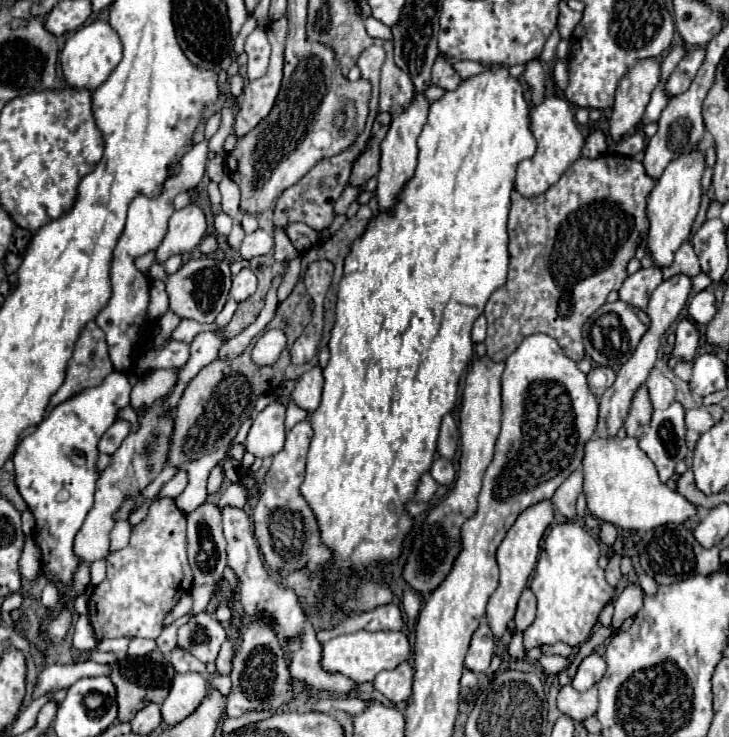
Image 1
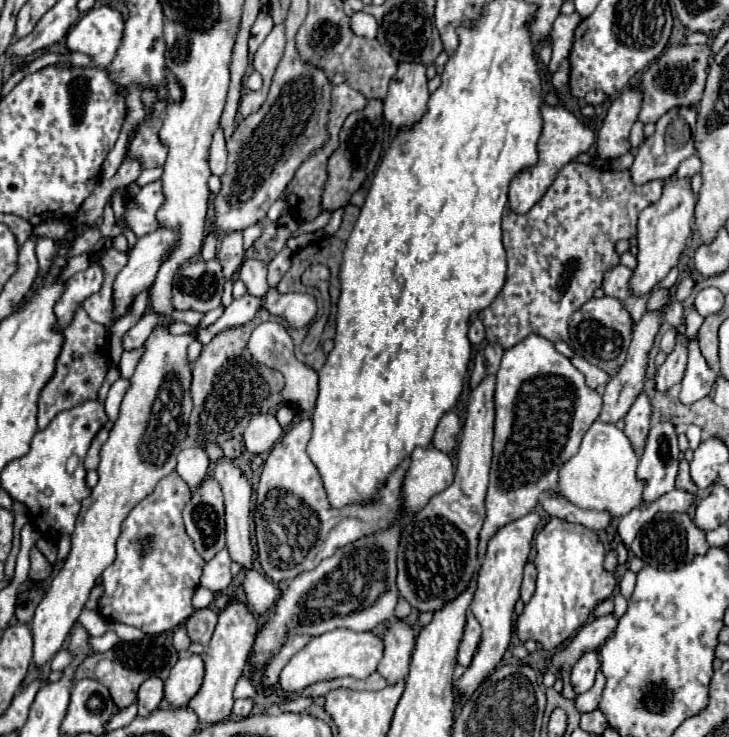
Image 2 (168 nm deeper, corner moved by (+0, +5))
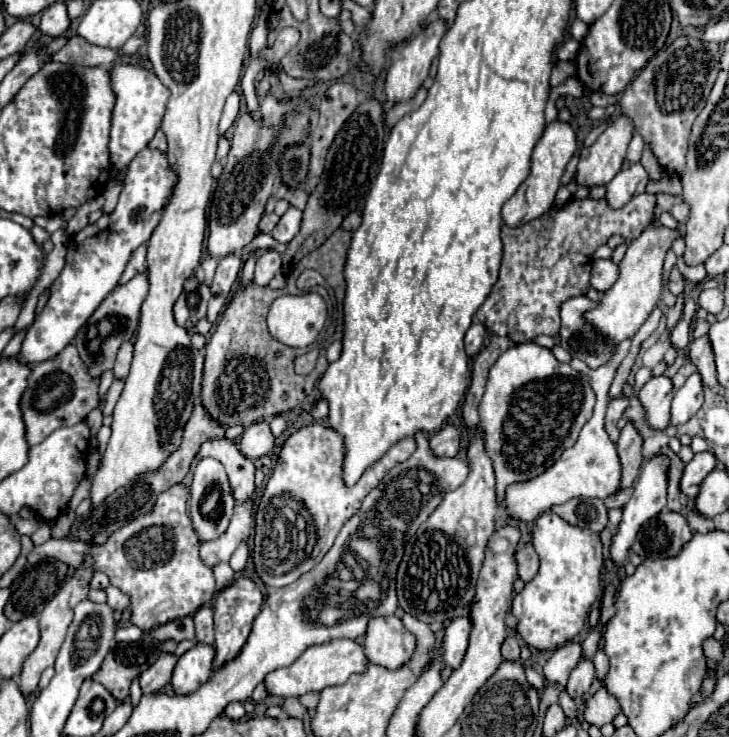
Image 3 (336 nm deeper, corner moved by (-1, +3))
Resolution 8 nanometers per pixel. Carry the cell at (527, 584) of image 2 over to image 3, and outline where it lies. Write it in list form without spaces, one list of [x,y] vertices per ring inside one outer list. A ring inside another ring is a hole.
[[[532,541],[518,545],[516,563],[518,563],[518,575],[522,577],[524,583],[536,575],[536,571],[538,571],[538,555],[536,555],[536,551],[532,547]]]

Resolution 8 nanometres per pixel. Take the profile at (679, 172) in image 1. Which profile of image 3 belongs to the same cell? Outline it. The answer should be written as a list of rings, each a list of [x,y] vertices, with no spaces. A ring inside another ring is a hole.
[[[650,223],[644,235],[640,235],[628,245],[626,255],[618,265],[618,271],[620,271],[618,281],[600,295],[598,305],[594,309],[584,313],[584,319],[592,325],[592,329],[598,333],[602,341],[612,339],[618,345],[624,339],[632,339],[636,331],[640,329],[640,325],[648,319],[656,301],[660,299],[664,255],[672,247],[672,241],[676,237],[678,237],[678,231],[664,229],[660,223]]]

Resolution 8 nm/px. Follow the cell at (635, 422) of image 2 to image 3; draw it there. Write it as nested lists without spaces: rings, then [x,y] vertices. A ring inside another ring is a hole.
[[[630,421],[620,431],[616,449],[618,449],[620,463],[622,463],[622,475],[620,475],[620,487],[618,487],[622,491],[634,483],[640,471],[640,463],[642,463],[642,437],[638,435],[638,431],[634,429]]]

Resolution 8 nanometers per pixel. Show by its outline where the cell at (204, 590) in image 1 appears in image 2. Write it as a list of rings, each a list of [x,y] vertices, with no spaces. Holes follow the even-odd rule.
[[[227,549],[219,551],[203,569],[203,575],[201,579],[211,579],[211,591],[213,593],[221,593],[223,589],[229,587],[231,583],[231,559],[229,559],[229,553]]]

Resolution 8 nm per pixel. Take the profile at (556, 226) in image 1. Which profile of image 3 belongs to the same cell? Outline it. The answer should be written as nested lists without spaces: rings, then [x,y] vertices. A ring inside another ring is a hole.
[[[636,195],[622,209],[610,209],[606,199],[572,199],[564,207],[552,207],[542,217],[520,227],[502,227],[504,257],[500,275],[486,301],[478,307],[476,319],[490,335],[510,337],[514,343],[532,341],[536,335],[556,335],[560,329],[560,303],[590,289],[592,253],[612,235],[626,239],[640,237],[650,225],[656,197]]]

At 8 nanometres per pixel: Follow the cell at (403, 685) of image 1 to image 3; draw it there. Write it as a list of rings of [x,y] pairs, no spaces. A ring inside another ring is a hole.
[[[374,617],[368,623],[362,647],[368,661],[388,669],[396,669],[410,661],[416,639],[404,629],[398,617]]]

